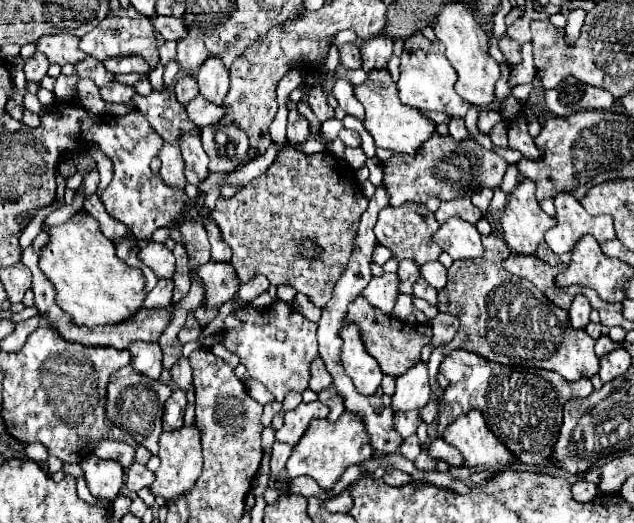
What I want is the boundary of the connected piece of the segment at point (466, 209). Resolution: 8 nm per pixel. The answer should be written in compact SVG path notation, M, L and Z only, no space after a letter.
M460 197L460 199L440 203L440 207L434 215L440 223L446 223L450 217L460 217L468 223L478 223L482 219L482 211L472 205L470 197Z

